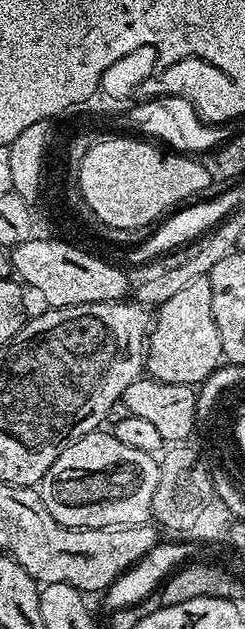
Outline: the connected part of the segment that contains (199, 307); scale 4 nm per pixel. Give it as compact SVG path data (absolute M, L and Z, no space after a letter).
M206 276L195 278L155 311L146 343L147 377L195 387L222 365L223 358L218 324L214 324L210 280Z

